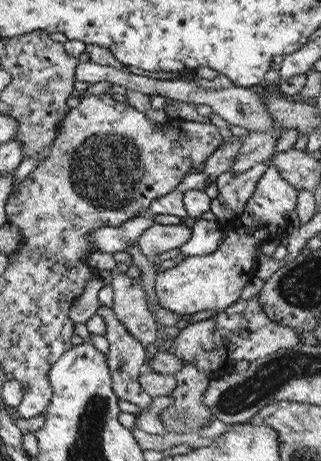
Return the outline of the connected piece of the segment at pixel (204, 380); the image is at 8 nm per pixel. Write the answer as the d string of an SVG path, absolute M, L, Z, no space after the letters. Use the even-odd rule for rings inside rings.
M182 358L182 363L182 370L174 374L176 388L171 393L172 404L158 415L166 433L196 433L214 417L208 405L204 405L204 394L212 381L192 362Z

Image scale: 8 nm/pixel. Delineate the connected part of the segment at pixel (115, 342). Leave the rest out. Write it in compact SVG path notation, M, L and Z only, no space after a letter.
M100 306L96 312L104 319L106 319L106 340L109 342L108 358L108 370L110 370L112 390L119 400L126 400L126 402L132 402L136 404L142 410L146 410L152 404L152 397L142 390L138 378L140 374L145 370L146 353L145 347L132 336L128 334L128 330L120 324L120 320L115 318L114 312L107 307Z

